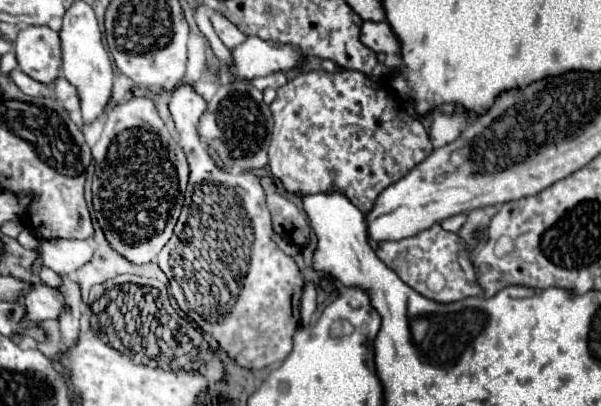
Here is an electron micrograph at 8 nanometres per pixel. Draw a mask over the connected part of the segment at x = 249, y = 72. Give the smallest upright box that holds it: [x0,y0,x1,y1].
[229,37,301,79]

